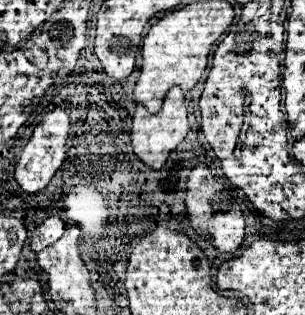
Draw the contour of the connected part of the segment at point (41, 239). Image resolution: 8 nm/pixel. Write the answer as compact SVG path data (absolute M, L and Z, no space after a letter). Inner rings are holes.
M58 216L46 218L46 220L44 220L42 224L38 224L36 230L34 230L34 236L32 236L32 240L30 240L32 250L34 250L34 252L40 252L40 250L44 250L46 246L54 244L54 242L64 234L64 228L66 228L66 224L64 224L62 218L58 218Z

